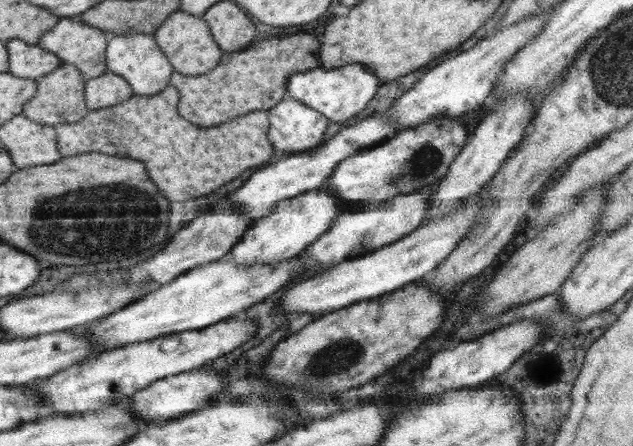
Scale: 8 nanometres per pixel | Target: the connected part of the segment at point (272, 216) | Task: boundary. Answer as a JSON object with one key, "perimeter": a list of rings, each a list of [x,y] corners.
{"perimeter":[[[314,189],[307,191],[306,193],[299,194],[298,196],[292,198],[285,198],[283,201],[278,201],[275,203],[275,209],[268,215],[259,219],[254,219],[251,226],[248,228],[248,231],[240,238],[240,241],[233,246],[231,250],[232,260],[236,266],[240,265],[262,265],[270,264],[270,262],[282,262],[293,257],[297,257],[302,253],[302,250],[306,249],[309,245],[312,245],[320,237],[320,235],[326,233],[326,231],[331,230],[332,225],[334,225],[335,218],[342,212],[341,207],[346,207],[346,205],[340,204],[336,197],[333,197],[333,194],[330,194],[328,191],[323,191],[322,189]]]}

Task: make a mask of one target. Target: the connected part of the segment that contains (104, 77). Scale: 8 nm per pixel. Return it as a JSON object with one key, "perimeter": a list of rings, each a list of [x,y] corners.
{"perimeter":[[[109,70],[85,84],[85,103],[89,111],[120,104],[133,95],[126,79]]]}

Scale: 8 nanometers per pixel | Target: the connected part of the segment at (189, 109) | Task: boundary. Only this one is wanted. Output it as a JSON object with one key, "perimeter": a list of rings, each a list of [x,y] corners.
{"perimeter":[[[296,34],[296,36],[288,36],[288,38],[280,38],[280,40],[272,38],[272,40],[264,40],[256,46],[252,46],[240,54],[224,52],[216,68],[208,74],[188,76],[174,71],[169,84],[180,90],[180,104],[178,104],[180,116],[196,126],[208,128],[208,126],[228,122],[236,116],[242,116],[242,114],[248,114],[254,110],[270,110],[272,106],[276,106],[287,96],[287,82],[293,74],[303,73],[320,66],[320,42],[321,38],[314,38],[310,34]]]}

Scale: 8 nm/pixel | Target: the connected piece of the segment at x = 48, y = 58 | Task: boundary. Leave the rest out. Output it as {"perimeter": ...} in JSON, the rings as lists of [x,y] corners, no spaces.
{"perimeter":[[[18,38],[7,41],[6,45],[10,54],[10,68],[7,72],[18,78],[37,79],[63,64],[54,53]]]}

